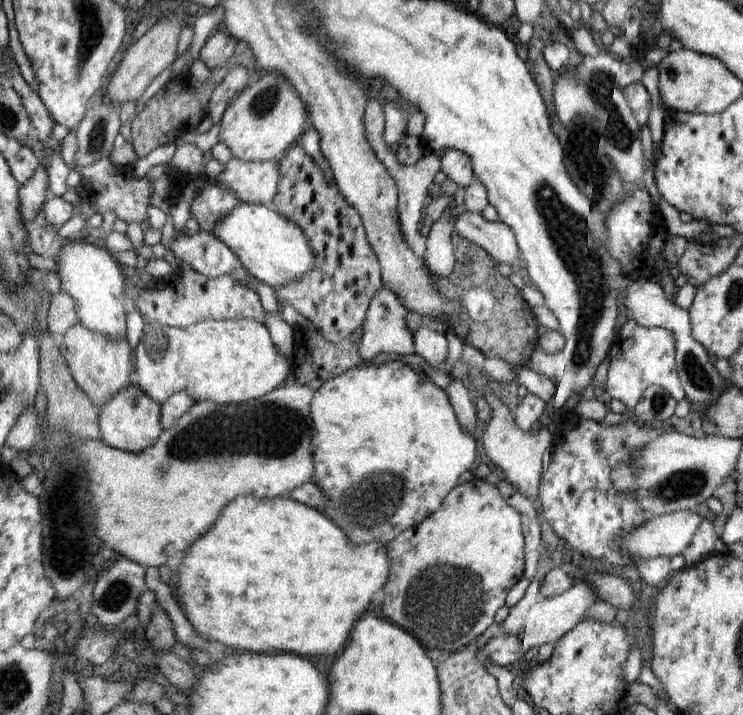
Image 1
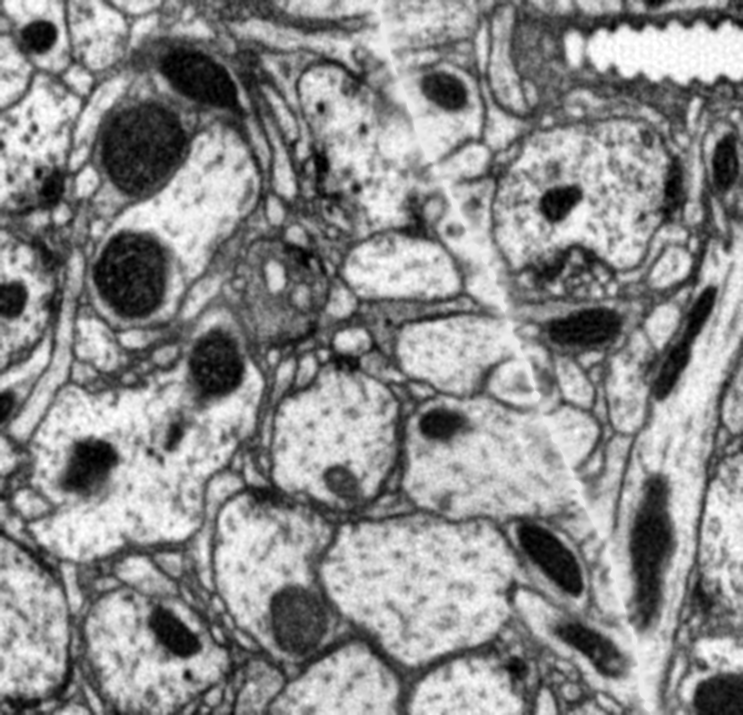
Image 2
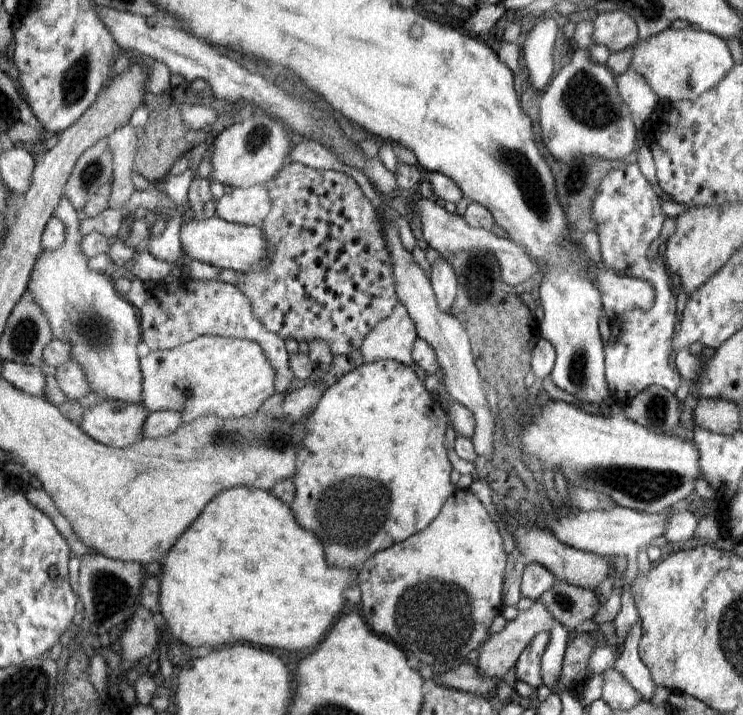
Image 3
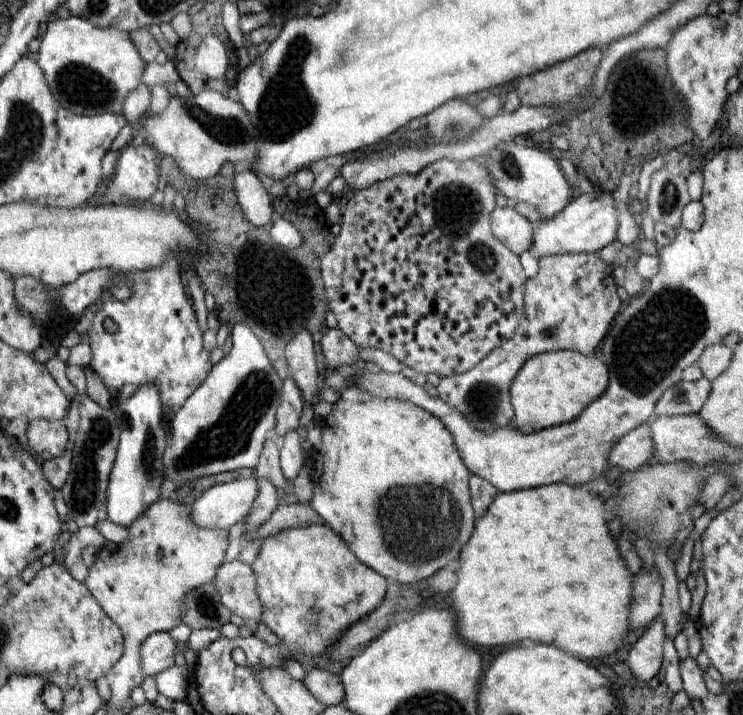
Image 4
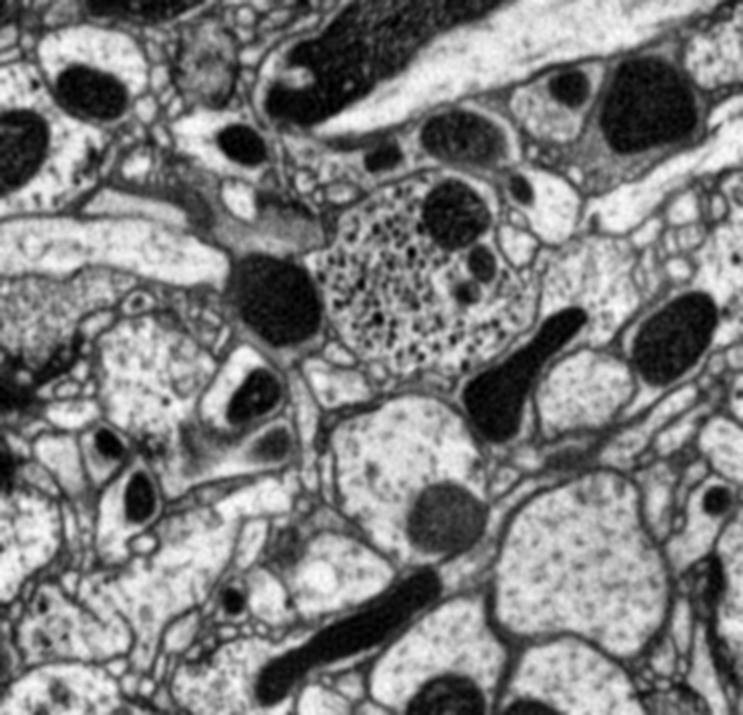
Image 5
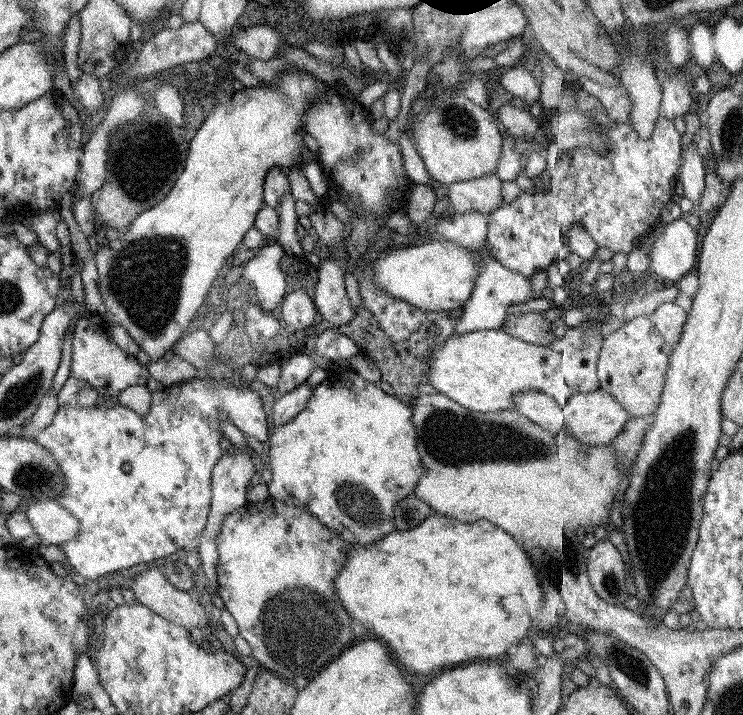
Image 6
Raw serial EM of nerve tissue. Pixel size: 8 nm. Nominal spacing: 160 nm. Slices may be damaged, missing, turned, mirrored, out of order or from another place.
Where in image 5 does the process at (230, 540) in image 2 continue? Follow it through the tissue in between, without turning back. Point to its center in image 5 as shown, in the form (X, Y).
(338, 573)

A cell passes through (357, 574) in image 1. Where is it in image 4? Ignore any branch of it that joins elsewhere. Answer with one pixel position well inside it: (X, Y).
(541, 566)

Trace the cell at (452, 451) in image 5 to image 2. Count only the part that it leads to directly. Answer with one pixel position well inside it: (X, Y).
(337, 442)

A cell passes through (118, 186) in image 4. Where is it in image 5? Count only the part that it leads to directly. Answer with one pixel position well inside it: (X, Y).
(138, 162)

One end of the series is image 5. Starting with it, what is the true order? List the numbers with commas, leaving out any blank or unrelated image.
5, 4, 3, 1, 6, 2

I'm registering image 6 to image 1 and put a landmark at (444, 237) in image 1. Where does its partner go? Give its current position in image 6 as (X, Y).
(291, 265)

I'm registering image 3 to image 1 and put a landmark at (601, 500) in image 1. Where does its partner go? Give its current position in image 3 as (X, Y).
(598, 486)

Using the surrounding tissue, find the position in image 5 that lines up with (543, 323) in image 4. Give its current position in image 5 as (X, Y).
(550, 318)

